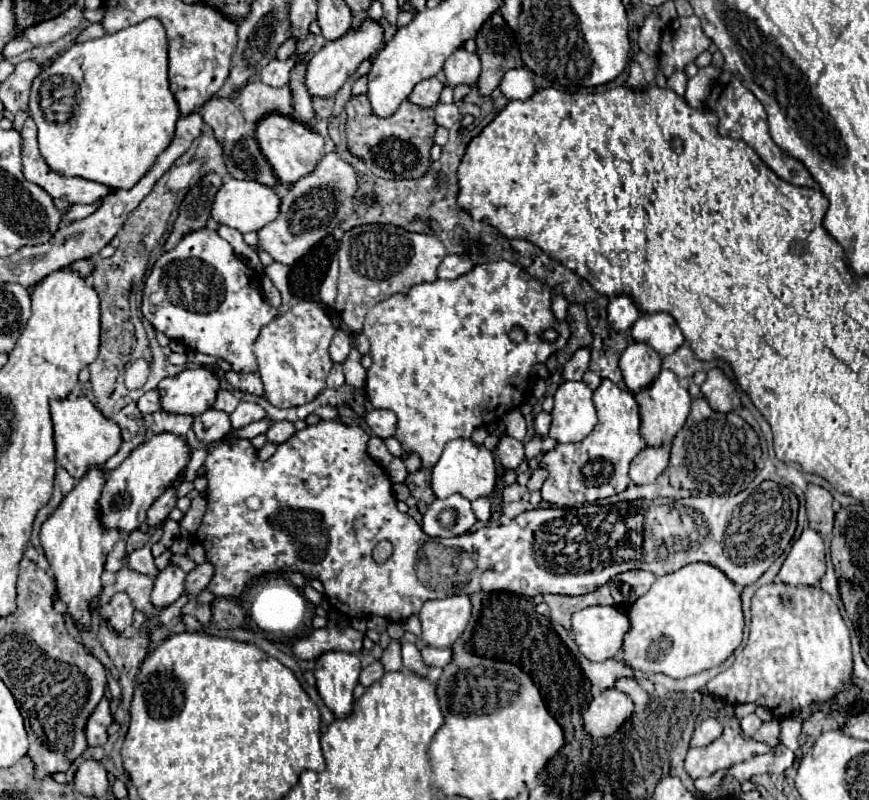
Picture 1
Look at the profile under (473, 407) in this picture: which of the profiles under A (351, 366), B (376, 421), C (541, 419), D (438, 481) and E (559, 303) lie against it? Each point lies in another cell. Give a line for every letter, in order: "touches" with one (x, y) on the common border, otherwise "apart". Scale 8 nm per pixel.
A: touches (365, 378)
B: touches (395, 416)
C: apart
D: touches (445, 445)
E: touches (551, 310)

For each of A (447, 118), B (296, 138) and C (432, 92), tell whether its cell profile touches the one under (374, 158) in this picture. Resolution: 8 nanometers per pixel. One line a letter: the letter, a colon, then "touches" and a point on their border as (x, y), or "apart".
A: touches (434, 116)
B: apart
C: touches (418, 104)

